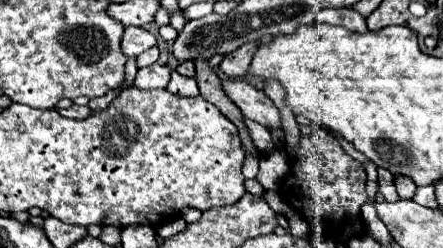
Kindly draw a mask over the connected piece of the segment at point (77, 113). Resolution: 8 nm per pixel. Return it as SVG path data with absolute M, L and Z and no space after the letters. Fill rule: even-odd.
M72 105L68 109L56 109L56 111L68 119L86 119L90 115L90 107L78 107L78 105Z

